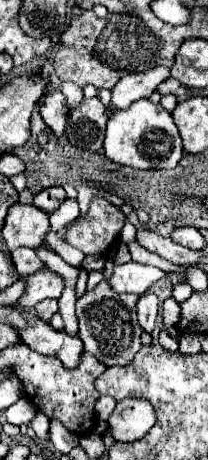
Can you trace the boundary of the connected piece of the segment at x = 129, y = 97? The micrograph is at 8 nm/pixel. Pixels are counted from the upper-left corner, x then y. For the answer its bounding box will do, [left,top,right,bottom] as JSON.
[107,68,169,114]

